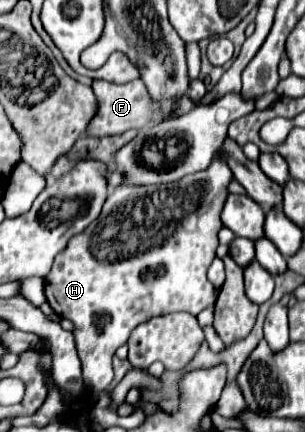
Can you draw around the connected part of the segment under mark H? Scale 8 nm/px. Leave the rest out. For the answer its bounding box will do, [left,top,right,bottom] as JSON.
[45,154,235,392]

